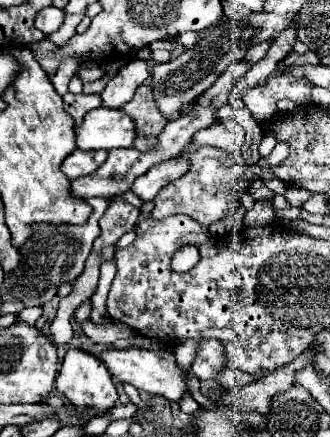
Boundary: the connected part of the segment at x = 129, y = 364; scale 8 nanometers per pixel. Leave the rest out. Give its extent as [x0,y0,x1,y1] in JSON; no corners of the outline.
[98,347,188,401]

